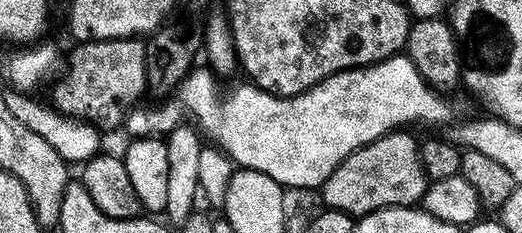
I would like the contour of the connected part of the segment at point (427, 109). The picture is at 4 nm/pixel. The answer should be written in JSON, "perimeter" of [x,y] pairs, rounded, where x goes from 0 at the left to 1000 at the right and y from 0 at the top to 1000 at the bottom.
{"perimeter":[[[768,223],[764,232],[753,232],[749,249],[732,258],[730,266],[718,266],[713,283],[690,283],[682,300],[651,300],[646,318],[634,318],[628,335],[621,335],[605,369],[596,369],[594,382],[582,403],[565,403],[561,421],[536,421],[529,403],[519,403],[508,386],[494,382],[492,369],[481,361],[466,361],[467,369],[452,369],[439,403],[427,403],[421,391],[421,369],[416,322],[408,313],[404,296],[389,292],[370,296],[366,318],[360,318],[352,335],[352,352],[347,356],[345,382],[337,391],[333,416],[328,429],[308,433],[307,455],[284,455],[278,472],[270,464],[255,464],[245,476],[234,541],[236,554],[247,558],[247,579],[253,592],[289,592],[293,584],[320,584],[347,536],[352,485],[360,485],[370,506],[366,519],[372,528],[374,554],[381,562],[385,579],[408,631],[427,648],[429,661],[443,682],[454,717],[467,717],[471,725],[492,725],[494,738],[506,738],[511,755],[523,760],[542,807],[556,807],[556,798],[605,798],[605,807],[619,803],[623,773],[632,755],[632,738],[640,738],[640,721],[648,721],[648,704],[655,687],[663,687],[663,670],[670,670],[688,627],[699,627],[709,618],[716,601],[724,601],[734,575],[749,575],[764,562],[780,524],[851,524],[856,528],[858,502],[866,489],[866,455],[851,425],[852,408],[845,391],[837,386],[833,369],[822,369],[820,352],[805,322],[801,292],[793,292],[793,275],[782,253],[780,227]]]}

